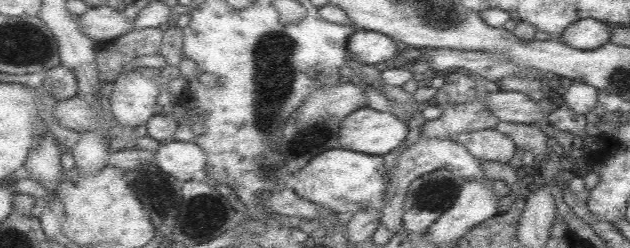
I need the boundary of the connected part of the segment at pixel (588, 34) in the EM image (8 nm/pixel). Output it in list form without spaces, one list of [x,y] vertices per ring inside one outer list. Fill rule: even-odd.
[[[593,18],[571,23],[562,32],[563,43],[581,50],[594,50],[607,44],[611,34],[608,23]]]

